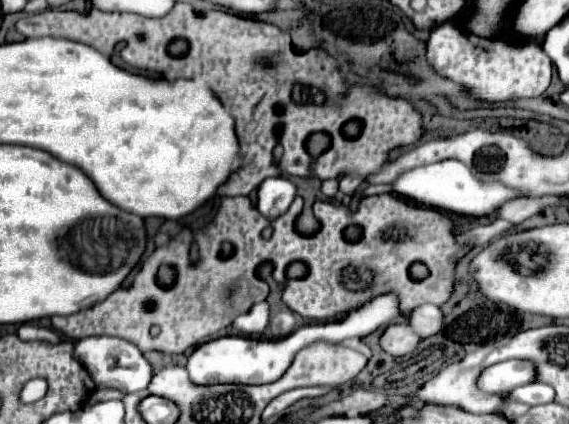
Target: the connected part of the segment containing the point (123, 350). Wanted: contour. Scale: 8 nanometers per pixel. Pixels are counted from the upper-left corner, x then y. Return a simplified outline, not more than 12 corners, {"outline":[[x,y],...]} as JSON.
{"outline":[[111,335],[75,341],[73,357],[97,387],[147,389],[151,365]]}

